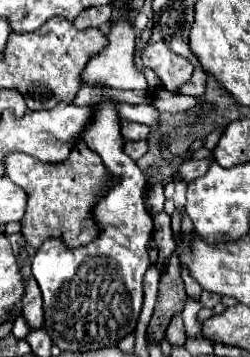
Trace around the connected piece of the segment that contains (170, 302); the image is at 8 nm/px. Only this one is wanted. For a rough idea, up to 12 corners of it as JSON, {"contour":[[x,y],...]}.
{"contour":[[178,253],[160,277],[148,335],[160,341],[172,315],[184,309],[186,291]]}

